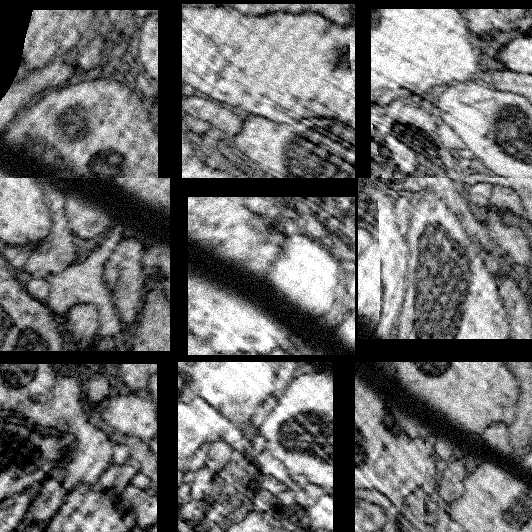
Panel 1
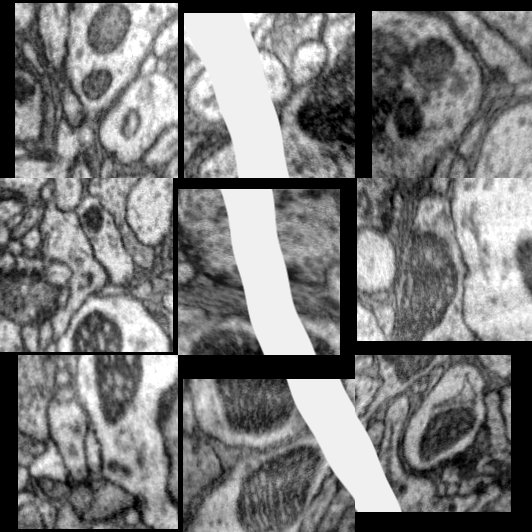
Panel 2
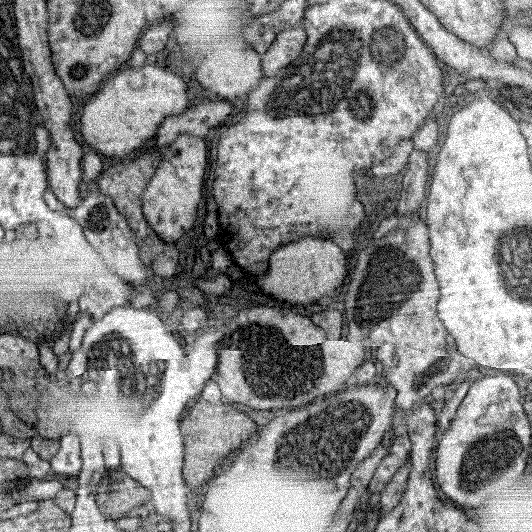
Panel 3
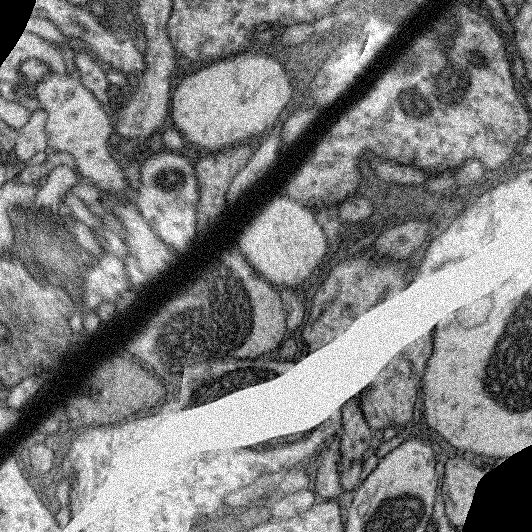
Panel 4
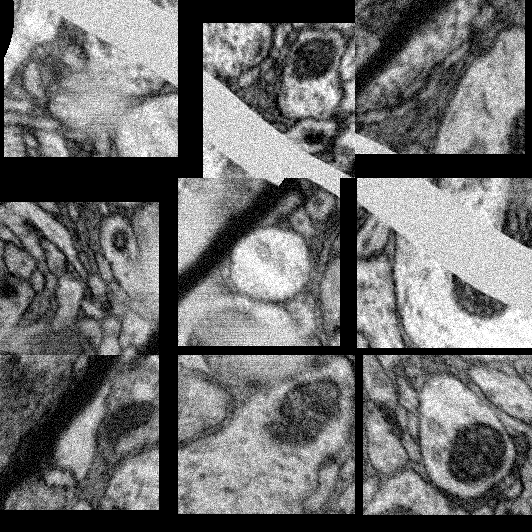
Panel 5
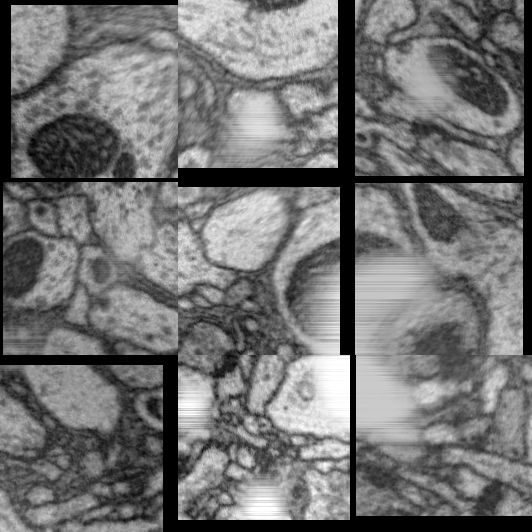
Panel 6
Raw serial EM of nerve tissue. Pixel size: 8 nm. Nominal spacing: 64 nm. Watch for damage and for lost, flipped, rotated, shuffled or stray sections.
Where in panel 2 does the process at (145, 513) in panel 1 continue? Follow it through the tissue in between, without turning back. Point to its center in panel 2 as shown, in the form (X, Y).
(1, 237)

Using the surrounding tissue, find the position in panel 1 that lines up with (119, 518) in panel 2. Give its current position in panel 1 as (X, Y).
(444, 459)

